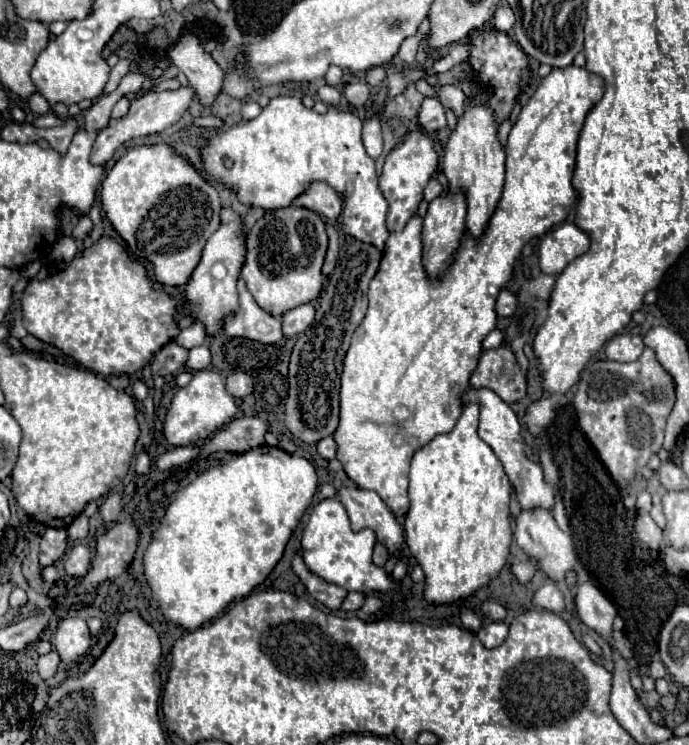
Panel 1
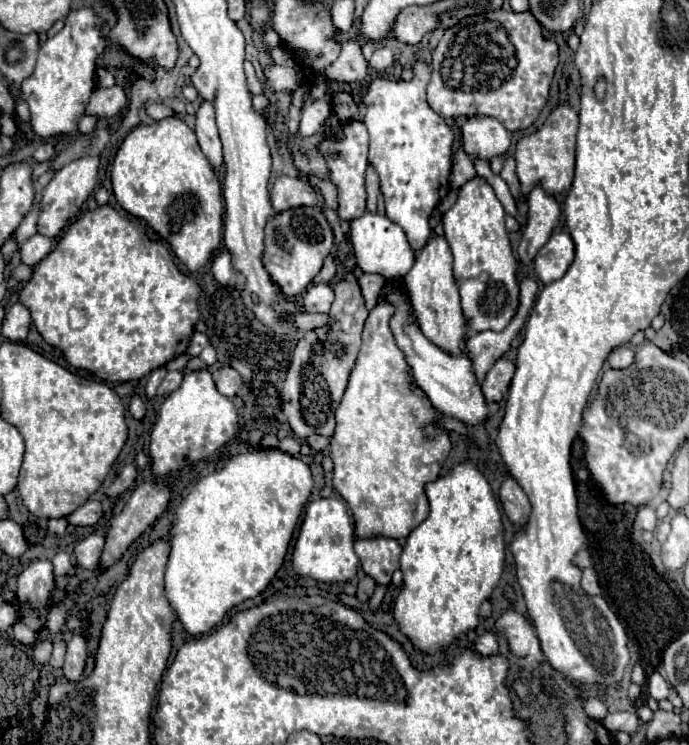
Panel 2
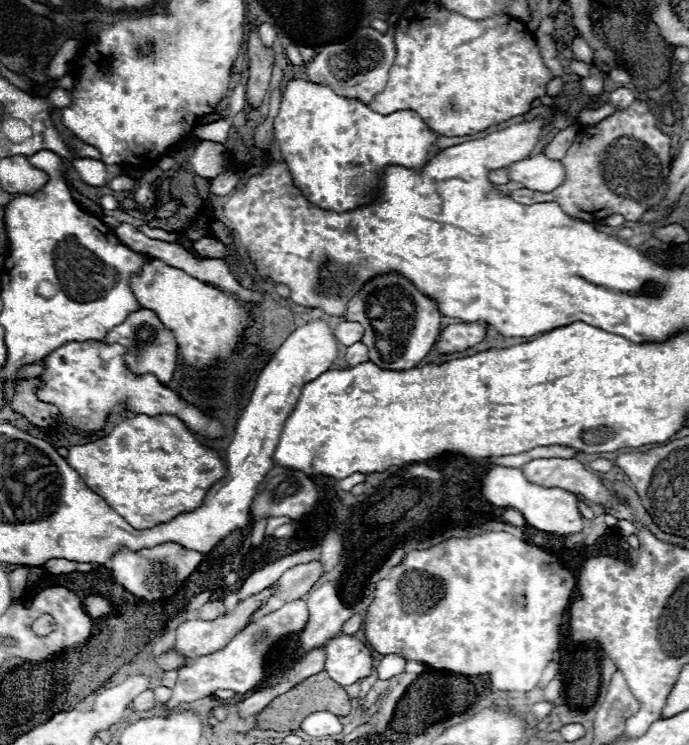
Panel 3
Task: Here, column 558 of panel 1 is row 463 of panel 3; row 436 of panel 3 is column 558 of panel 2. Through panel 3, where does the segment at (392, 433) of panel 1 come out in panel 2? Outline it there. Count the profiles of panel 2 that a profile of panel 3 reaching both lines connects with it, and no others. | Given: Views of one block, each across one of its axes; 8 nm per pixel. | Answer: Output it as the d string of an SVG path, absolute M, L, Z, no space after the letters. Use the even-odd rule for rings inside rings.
M558 104L546 122L532 134L526 134L516 144L516 174L520 180L520 196L526 200L534 186L542 186L542 190L550 196L558 196L572 186L574 178L574 146L576 146L576 132L578 132L578 112L570 104Z

